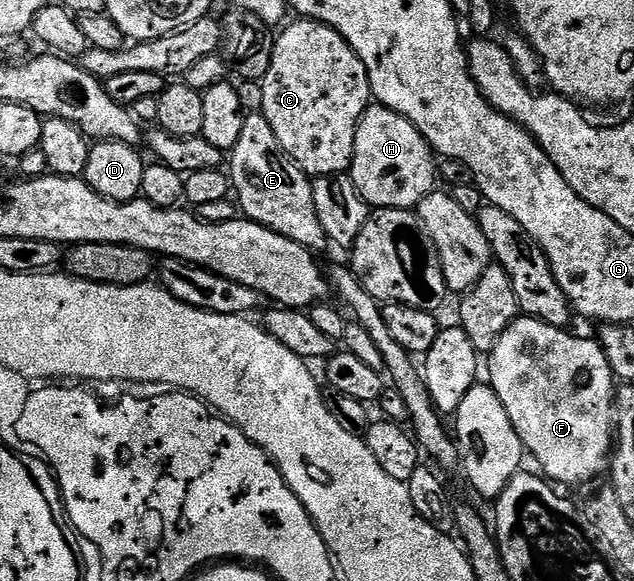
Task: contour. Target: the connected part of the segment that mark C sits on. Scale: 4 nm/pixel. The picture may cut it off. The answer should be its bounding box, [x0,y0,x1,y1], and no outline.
[260,19,373,178]

